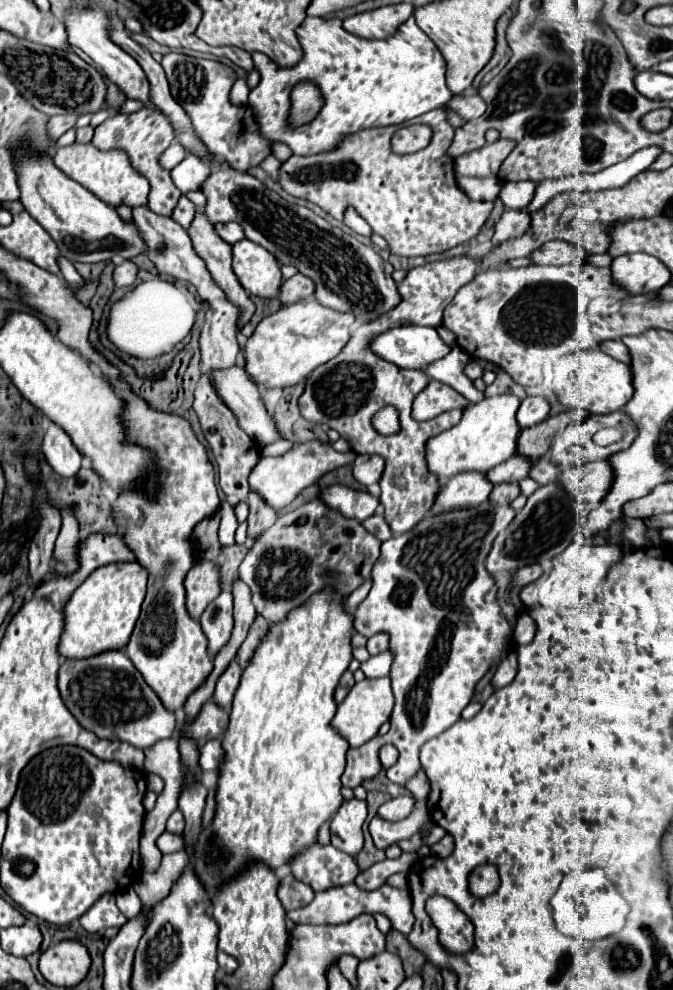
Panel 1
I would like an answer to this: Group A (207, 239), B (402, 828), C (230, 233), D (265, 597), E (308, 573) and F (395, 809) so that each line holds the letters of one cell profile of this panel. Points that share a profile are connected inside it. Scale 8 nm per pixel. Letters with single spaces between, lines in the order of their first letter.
A
B
C
D E
F

